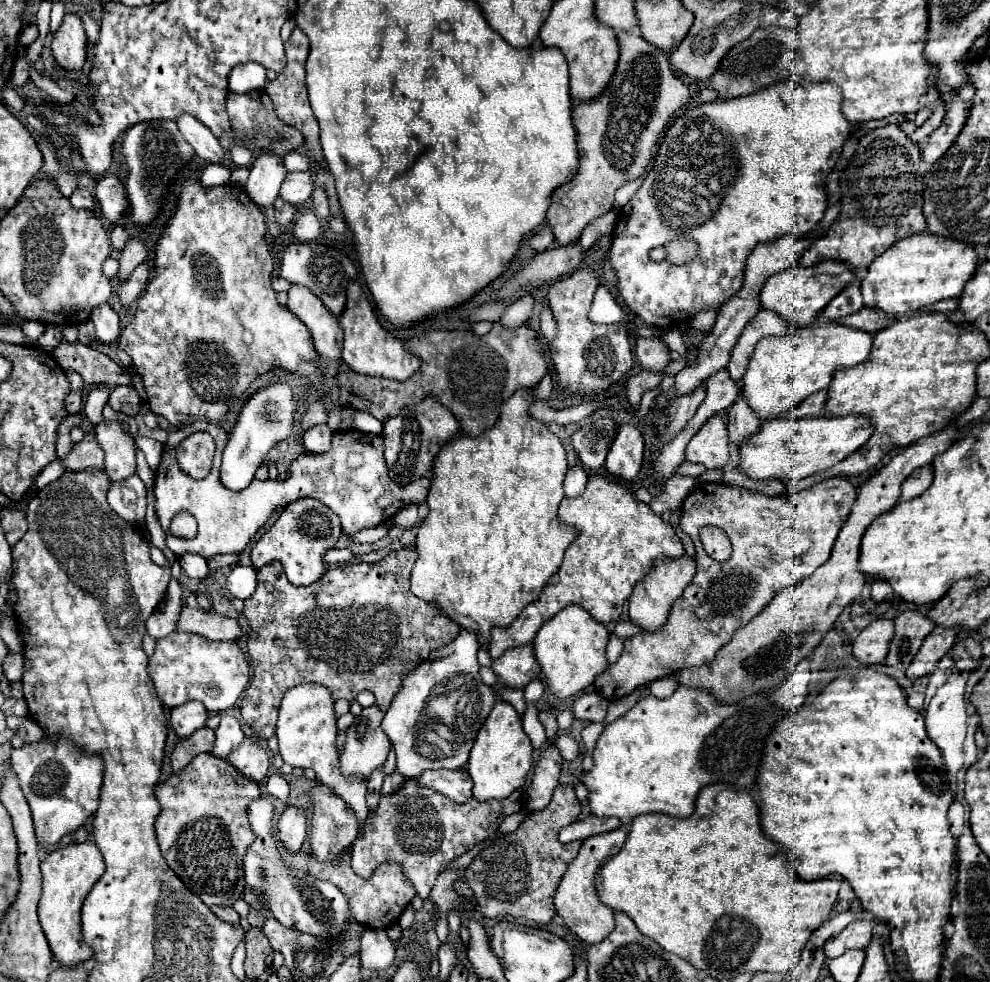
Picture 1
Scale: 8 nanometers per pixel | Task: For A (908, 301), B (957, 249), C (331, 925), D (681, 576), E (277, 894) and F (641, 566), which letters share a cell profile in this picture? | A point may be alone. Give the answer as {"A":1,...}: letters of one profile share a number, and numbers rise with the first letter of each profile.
{"A":1,"B":1,"C":2,"D":3,"E":2,"F":4}

